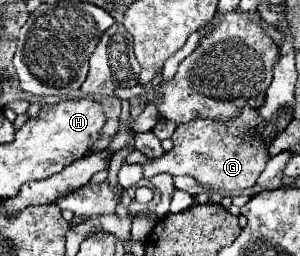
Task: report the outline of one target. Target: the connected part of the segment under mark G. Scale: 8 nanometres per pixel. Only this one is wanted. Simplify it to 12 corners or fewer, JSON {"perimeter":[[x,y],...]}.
{"perimeter":[[257,111],[177,125],[143,177],[253,187],[269,161]]}

